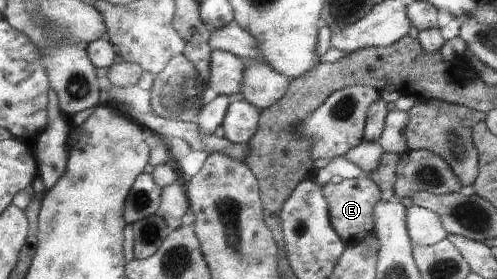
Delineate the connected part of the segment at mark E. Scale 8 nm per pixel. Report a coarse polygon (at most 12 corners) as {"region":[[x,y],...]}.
{"region":[[362,175],[326,184],[330,221],[344,244],[374,229],[381,199]]}

